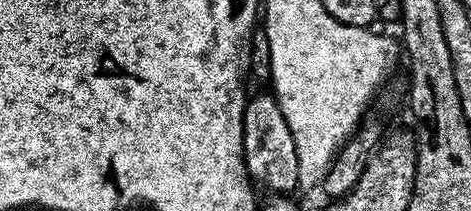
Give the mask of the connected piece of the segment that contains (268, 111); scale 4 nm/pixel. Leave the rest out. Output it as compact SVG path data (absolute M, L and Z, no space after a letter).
M251 95L247 99L246 109L244 110L244 158L246 159L246 168L250 172L251 181L258 186L263 184L267 193L290 194L298 188L296 142L292 142L292 130L288 130L288 122L273 95Z

